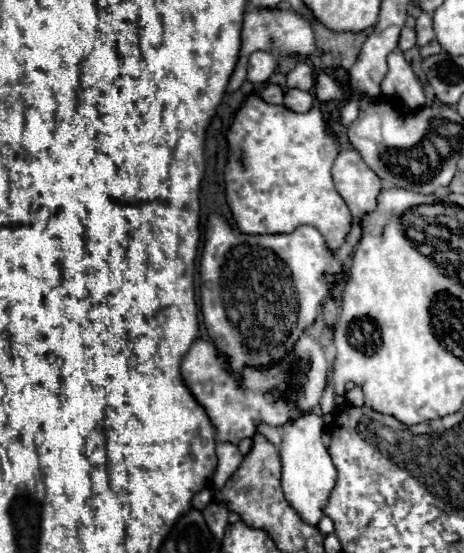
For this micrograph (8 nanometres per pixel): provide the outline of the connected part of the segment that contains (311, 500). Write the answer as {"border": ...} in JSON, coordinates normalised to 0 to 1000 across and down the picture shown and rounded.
{"border":[[[655,745],[655,752],[642,752],[638,759],[621,759],[621,767],[608,770],[608,807],[603,807],[603,828],[608,828],[608,886],[612,901],[629,911],[629,919],[651,933],[655,944],[681,951],[694,937],[694,922],[707,908],[711,886],[724,872],[724,846],[716,839],[716,828],[694,803],[694,781],[703,767],[716,763],[716,749],[685,752],[677,745]]]}

